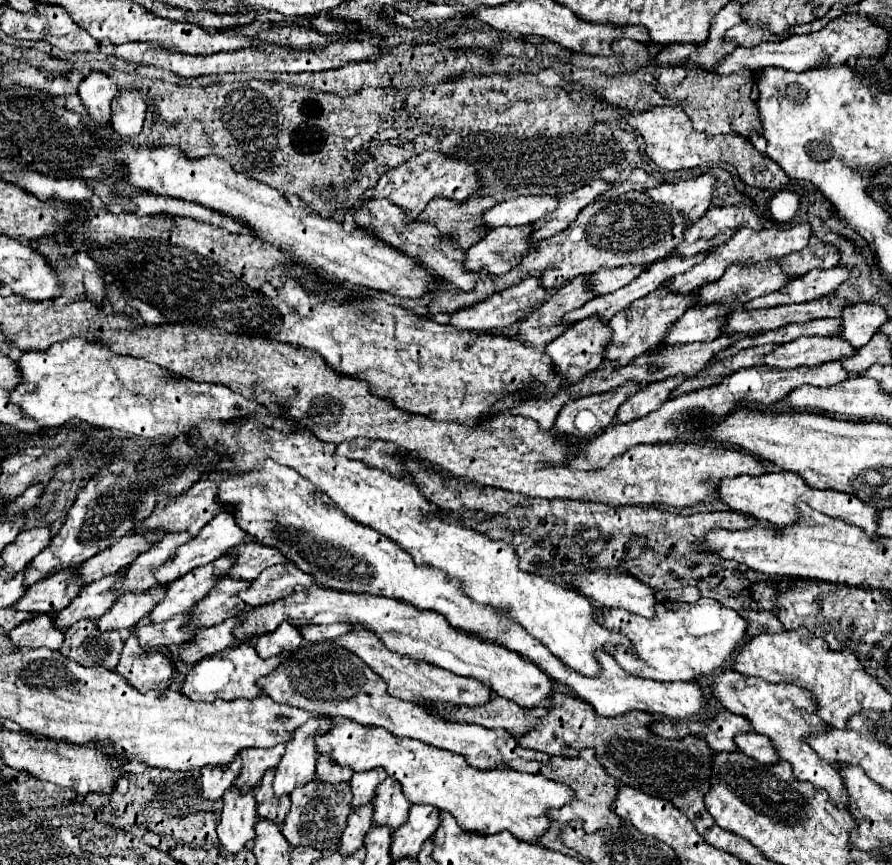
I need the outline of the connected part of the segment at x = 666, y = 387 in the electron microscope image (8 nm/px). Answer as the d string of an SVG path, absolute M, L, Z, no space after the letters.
M676 375L676 377L668 377L646 385L644 389L640 389L636 395L632 395L628 401L620 405L616 419L620 423L630 423L640 417L646 417L648 413L658 409L668 399L670 391L674 391L682 381L684 381L684 375Z

